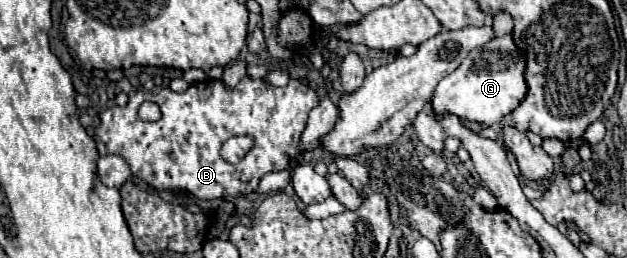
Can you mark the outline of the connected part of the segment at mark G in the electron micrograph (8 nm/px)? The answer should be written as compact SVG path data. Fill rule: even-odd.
M512 35L492 39L480 49L468 53L456 71L446 75L434 89L432 111L434 115L452 113L460 121L476 121L486 127L502 121L504 115L512 113L526 95L524 81L524 57L516 49Z

